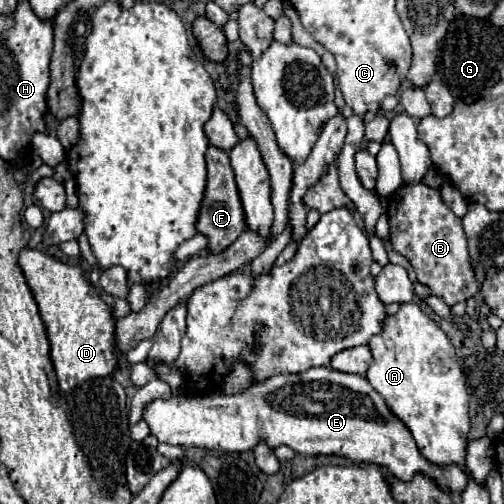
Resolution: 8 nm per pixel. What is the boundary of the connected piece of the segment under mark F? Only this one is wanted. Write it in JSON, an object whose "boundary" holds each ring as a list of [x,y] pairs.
{"boundary":[[[209,146],[205,160],[207,160],[209,176],[207,176],[205,198],[203,198],[199,220],[197,220],[197,232],[209,236],[209,250],[211,252],[221,252],[233,240],[237,240],[237,236],[245,230],[245,214],[241,208],[241,198],[239,198],[239,192],[235,186],[235,178],[233,178],[233,170],[229,166],[227,152],[221,148]]]}

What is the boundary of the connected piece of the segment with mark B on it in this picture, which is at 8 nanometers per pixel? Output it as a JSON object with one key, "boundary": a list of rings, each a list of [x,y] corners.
{"boundary":[[[403,184],[387,200],[387,218],[391,226],[391,246],[395,252],[405,256],[417,272],[417,280],[431,288],[433,296],[445,300],[447,306],[453,306],[461,300],[471,298],[479,284],[473,274],[473,266],[467,254],[467,238],[451,208],[441,200],[435,188],[425,184]]]}

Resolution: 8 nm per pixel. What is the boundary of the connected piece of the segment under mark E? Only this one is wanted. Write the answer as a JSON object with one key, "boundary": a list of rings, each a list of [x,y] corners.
{"boundary":[[[309,368],[301,374],[277,374],[263,382],[255,382],[249,390],[233,396],[187,396],[187,400],[179,396],[171,396],[167,400],[151,400],[143,408],[143,420],[147,422],[151,434],[165,444],[173,446],[199,446],[207,450],[225,450],[225,452],[245,452],[251,450],[259,438],[267,440],[271,448],[281,444],[291,446],[295,452],[303,456],[317,456],[317,454],[337,454],[349,458],[353,462],[371,462],[377,464],[381,470],[397,476],[399,480],[411,480],[415,472],[423,472],[425,476],[433,478],[437,486],[449,492],[463,492],[467,474],[459,466],[439,468],[427,462],[407,430],[407,426],[391,414],[385,400],[371,388],[371,384],[357,374],[345,374],[331,368]]]}

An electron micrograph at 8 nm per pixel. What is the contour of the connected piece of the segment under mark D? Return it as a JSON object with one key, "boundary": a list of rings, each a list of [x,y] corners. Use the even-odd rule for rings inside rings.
{"boundary":[[[31,248],[21,250],[17,264],[37,300],[37,308],[49,338],[49,356],[57,374],[59,394],[73,390],[89,378],[111,374],[117,366],[113,332],[115,320],[109,306],[99,298],[95,286],[83,278],[83,270]]]}

